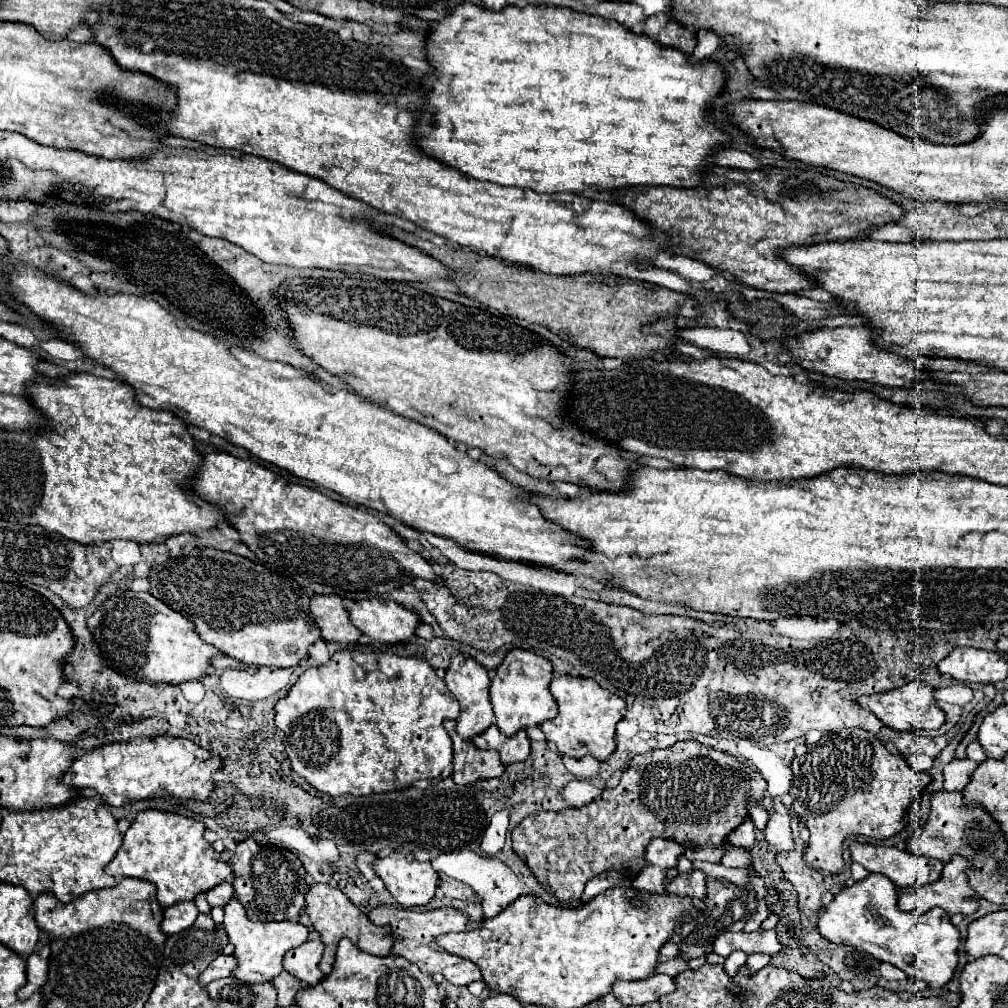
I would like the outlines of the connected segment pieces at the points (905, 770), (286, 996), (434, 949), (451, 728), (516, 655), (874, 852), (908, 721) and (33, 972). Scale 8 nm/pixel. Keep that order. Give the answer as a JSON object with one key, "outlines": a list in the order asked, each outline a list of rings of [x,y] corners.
{"outlines":[[[[864,729],[826,733],[818,743],[798,749],[792,771],[792,811],[810,831],[810,841],[802,859],[808,867],[832,875],[844,871],[842,843],[846,837],[898,835],[906,827],[904,815],[908,815],[930,783],[928,773],[918,773],[908,767],[906,759],[898,753],[890,753],[876,735]]],[[[286,971],[280,973],[278,977],[274,977],[274,979],[272,979],[272,985],[278,989],[278,1005],[282,1005],[282,1007],[292,1005],[296,993],[298,993],[300,989],[306,989],[306,987],[308,987],[306,983],[294,979],[294,977],[288,975]]],[[[380,905],[376,909],[370,911],[368,919],[376,925],[390,925],[392,927],[392,935],[400,941],[394,943],[394,955],[402,955],[406,957],[410,963],[418,965],[420,971],[424,973],[442,973],[452,985],[464,987],[470,985],[474,981],[482,981],[482,973],[478,971],[478,967],[474,963],[470,963],[468,959],[462,957],[454,957],[448,951],[442,951],[442,947],[438,947],[436,937],[440,933],[452,933],[452,931],[466,931],[468,929],[468,915],[460,909],[454,907],[440,907],[440,909],[432,909],[432,911],[412,911],[412,909],[402,909],[402,907],[392,907],[392,905]]],[[[446,719],[444,727],[450,733],[450,739],[454,741],[454,763],[452,763],[454,783],[470,785],[478,779],[500,777],[504,773],[504,765],[500,761],[498,751],[478,749],[472,741],[462,739],[456,733],[456,721]]],[[[512,649],[496,669],[496,677],[490,685],[490,701],[494,707],[496,725],[504,735],[514,735],[530,725],[540,725],[546,719],[558,715],[558,707],[548,687],[552,681],[552,663],[542,655],[526,649]]],[[[856,841],[850,845],[850,853],[852,861],[860,863],[870,873],[886,875],[900,889],[934,883],[944,867],[944,863],[940,863],[938,859],[914,855],[910,851],[900,851],[896,847],[886,845],[870,845]]],[[[912,681],[900,689],[892,689],[878,695],[866,695],[860,697],[858,703],[872,711],[886,727],[896,731],[924,731],[924,729],[940,729],[946,721],[944,711],[936,705],[934,699],[934,687],[924,681]]],[[[40,933],[38,947],[26,959],[28,983],[18,991],[18,997],[20,999],[28,999],[30,995],[34,995],[46,983],[46,975],[48,975],[48,951],[46,951],[46,945],[44,943],[52,943],[52,939],[50,939],[50,935]]]]}

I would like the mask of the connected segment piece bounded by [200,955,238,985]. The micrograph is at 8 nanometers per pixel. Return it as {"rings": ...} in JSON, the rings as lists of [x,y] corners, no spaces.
{"rings":[[[218,955],[218,957],[206,967],[206,971],[200,975],[200,983],[202,983],[202,985],[208,985],[208,983],[212,983],[212,981],[216,981],[216,979],[230,977],[236,965],[238,965],[238,963],[236,963],[236,959],[234,959],[232,955],[230,955],[230,957]]]}

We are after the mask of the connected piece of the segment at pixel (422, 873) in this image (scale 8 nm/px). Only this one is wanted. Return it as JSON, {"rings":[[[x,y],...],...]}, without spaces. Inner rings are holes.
{"rings":[[[400,851],[378,857],[374,861],[374,873],[402,907],[430,903],[438,887],[438,873],[432,869],[430,861],[422,863]]]}

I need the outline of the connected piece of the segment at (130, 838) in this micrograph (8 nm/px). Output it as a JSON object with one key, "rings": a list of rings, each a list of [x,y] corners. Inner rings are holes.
{"rings":[[[156,809],[140,811],[124,833],[124,843],[106,867],[106,873],[116,879],[136,877],[154,883],[158,889],[158,903],[164,909],[178,901],[192,901],[200,891],[224,883],[233,873],[228,863],[218,859],[218,853],[202,835],[202,821]]]}

